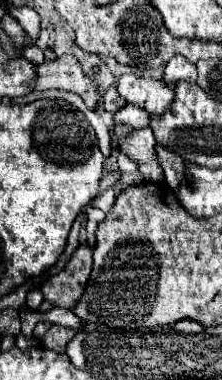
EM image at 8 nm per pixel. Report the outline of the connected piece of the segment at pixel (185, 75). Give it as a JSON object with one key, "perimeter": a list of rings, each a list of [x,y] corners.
{"perimeter":[[[177,55],[167,63],[163,79],[165,79],[165,83],[177,83],[177,81],[195,83],[197,81],[197,69],[185,57]]]}

